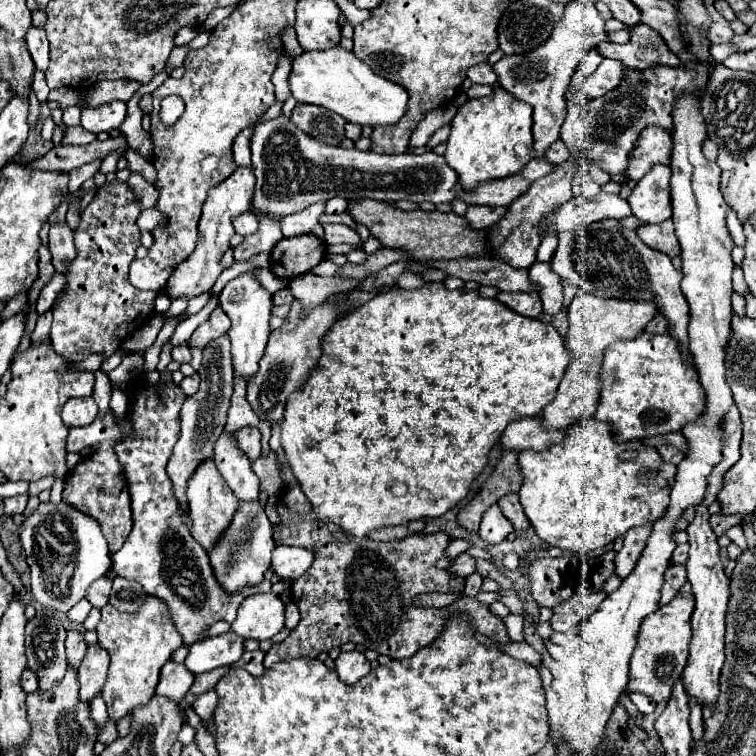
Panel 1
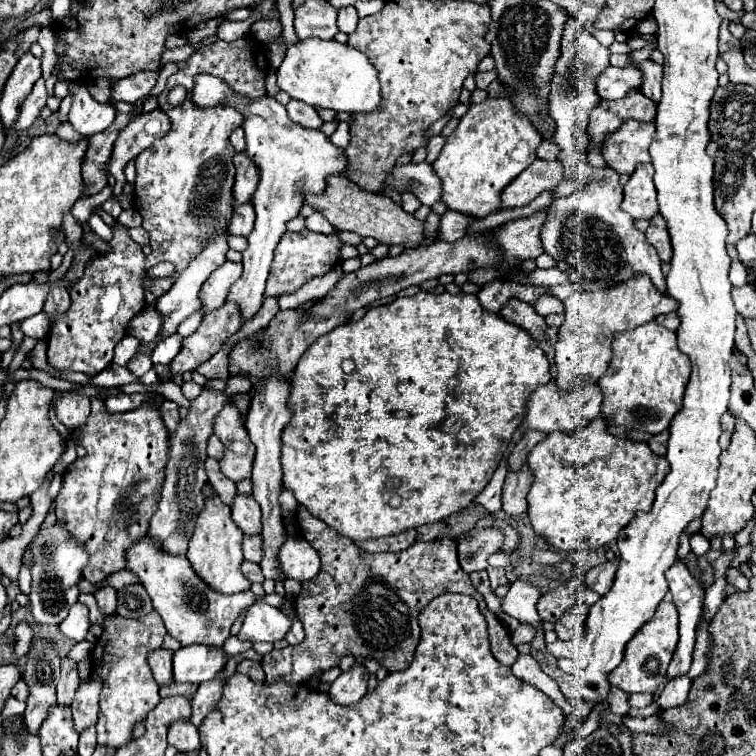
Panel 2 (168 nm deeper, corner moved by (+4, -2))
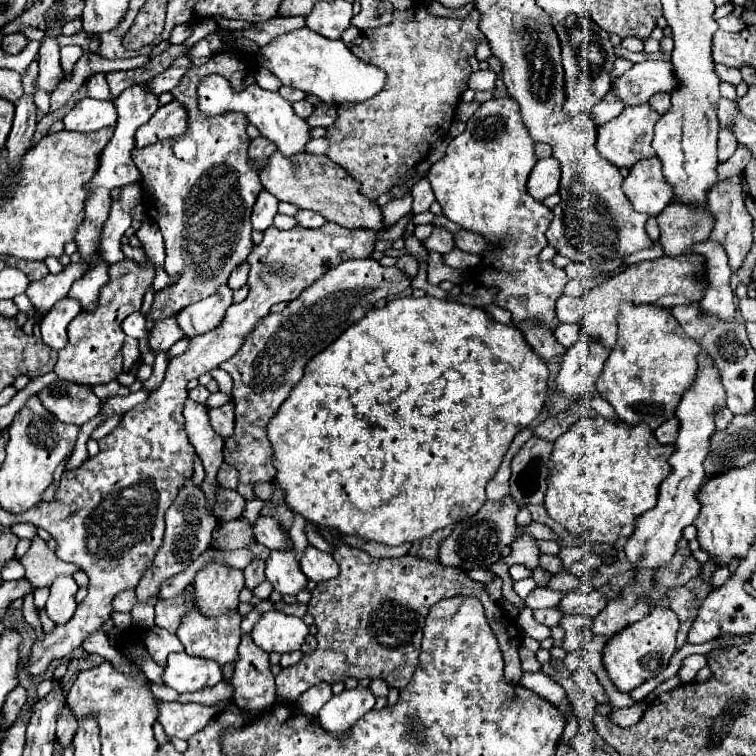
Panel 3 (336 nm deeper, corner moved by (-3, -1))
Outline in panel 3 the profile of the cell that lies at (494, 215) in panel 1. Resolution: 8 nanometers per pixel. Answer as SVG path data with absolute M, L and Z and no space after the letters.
M435 226L433 232L431 232L431 236L423 242L423 246L427 250L435 250L439 254L447 254L447 252L451 252L455 248L455 236L447 228Z

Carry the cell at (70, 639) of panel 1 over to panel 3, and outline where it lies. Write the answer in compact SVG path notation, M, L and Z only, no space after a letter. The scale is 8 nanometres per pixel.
M65 706L57 720L57 740L61 740L61 744L71 744L75 732L77 732L77 716L71 712L71 708Z

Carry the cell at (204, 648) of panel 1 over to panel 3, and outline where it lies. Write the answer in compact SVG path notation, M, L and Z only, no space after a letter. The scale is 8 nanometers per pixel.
M187 652L171 654L163 672L165 686L181 692L195 692L205 686L215 686L221 682L221 666L215 660L205 660L189 656Z

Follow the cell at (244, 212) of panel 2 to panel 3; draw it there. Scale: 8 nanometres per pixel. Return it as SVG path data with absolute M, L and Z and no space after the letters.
M265 190L257 196L257 202L255 202L253 214L251 214L253 230L265 232L269 226L273 226L273 218L277 214L277 204L279 204L279 200Z

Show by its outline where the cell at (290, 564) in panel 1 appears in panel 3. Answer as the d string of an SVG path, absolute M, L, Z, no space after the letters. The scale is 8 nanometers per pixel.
M313 546L305 548L299 564L301 564L301 572L313 582L323 582L323 580L335 578L339 574L339 566L333 560L333 556L325 554Z

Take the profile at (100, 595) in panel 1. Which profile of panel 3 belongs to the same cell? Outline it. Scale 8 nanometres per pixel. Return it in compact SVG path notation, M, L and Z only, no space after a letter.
M121 590L115 598L113 598L113 610L115 612L129 612L135 606L137 598L133 590Z

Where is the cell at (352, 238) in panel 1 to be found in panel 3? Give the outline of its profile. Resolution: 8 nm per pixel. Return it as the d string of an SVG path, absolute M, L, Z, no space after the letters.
M301 210L295 218L297 218L297 224L305 226L305 228L321 228L327 222L321 214L317 214L313 210Z

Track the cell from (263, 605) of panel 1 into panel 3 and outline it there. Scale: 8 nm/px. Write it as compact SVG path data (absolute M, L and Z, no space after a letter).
M271 610L261 614L259 622L253 626L251 638L265 652L283 654L283 652L299 650L307 634L309 628L301 618Z

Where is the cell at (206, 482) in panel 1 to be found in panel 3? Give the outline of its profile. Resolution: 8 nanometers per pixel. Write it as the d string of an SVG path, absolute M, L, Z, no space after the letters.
M207 562L195 574L195 596L201 612L209 616L225 614L239 604L239 592L245 586L243 570L225 562Z

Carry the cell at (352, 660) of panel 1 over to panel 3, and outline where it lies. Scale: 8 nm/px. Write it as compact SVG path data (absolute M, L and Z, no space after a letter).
M357 686L343 690L333 696L319 712L319 722L325 730L333 734L343 734L353 726L361 716L365 716L375 706L375 694L367 686Z

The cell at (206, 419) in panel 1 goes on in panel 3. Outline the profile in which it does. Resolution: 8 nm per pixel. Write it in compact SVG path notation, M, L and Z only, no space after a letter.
M187 478L185 484L179 488L175 502L171 504L171 508L165 514L165 522L167 522L167 530L165 530L165 540L163 546L159 548L159 552L155 554L153 564L147 568L147 572L143 574L143 578L139 580L135 594L139 600L147 600L149 596L159 592L159 584L179 572L183 572L193 560L197 560L205 550L209 550L211 546L211 534L217 526L217 518L209 512L207 508L207 496L201 490L201 486L193 484L193 478Z

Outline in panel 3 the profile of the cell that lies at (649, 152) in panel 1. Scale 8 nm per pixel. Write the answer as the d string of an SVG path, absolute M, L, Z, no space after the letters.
M641 104L641 106L633 106L633 108L627 106L617 118L613 118L611 122L597 128L599 154L619 168L633 168L633 164L637 164L639 160L653 158L655 152L651 148L651 140L653 140L653 126L657 120L659 120L659 114L653 112L653 108L649 104Z

